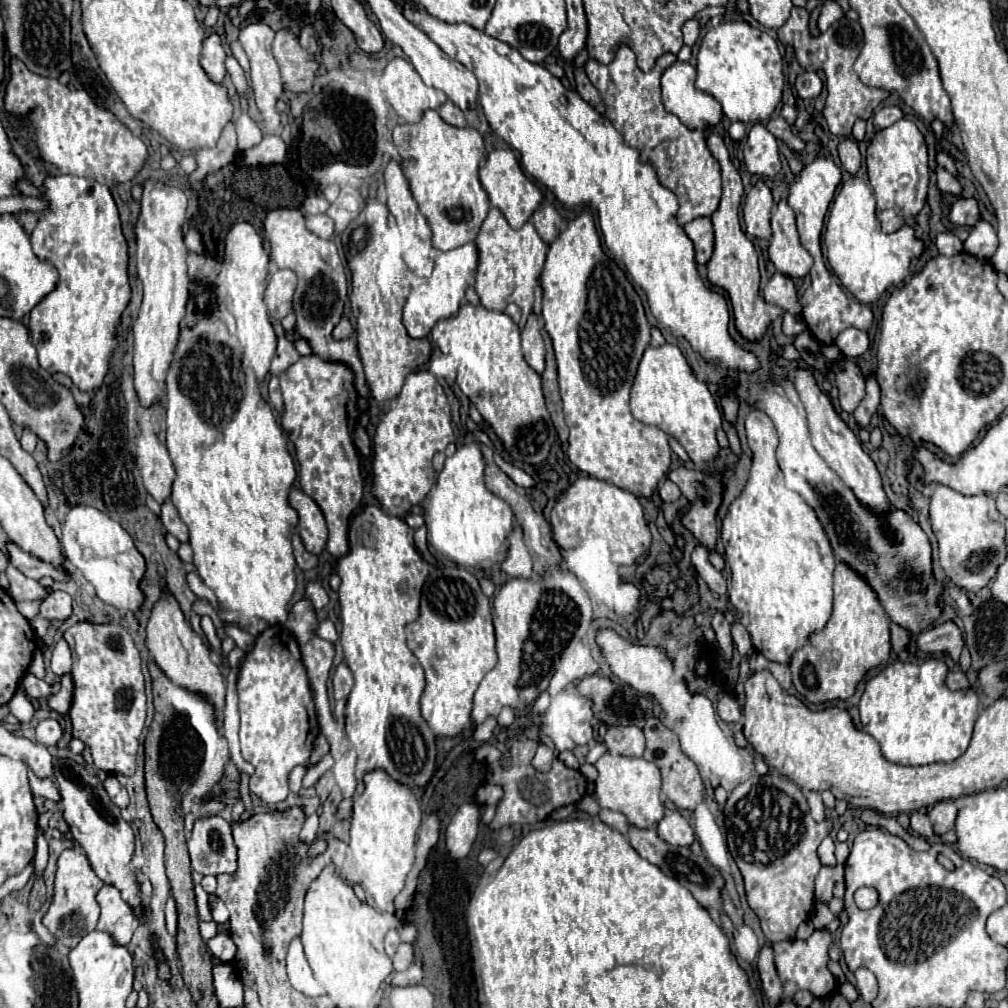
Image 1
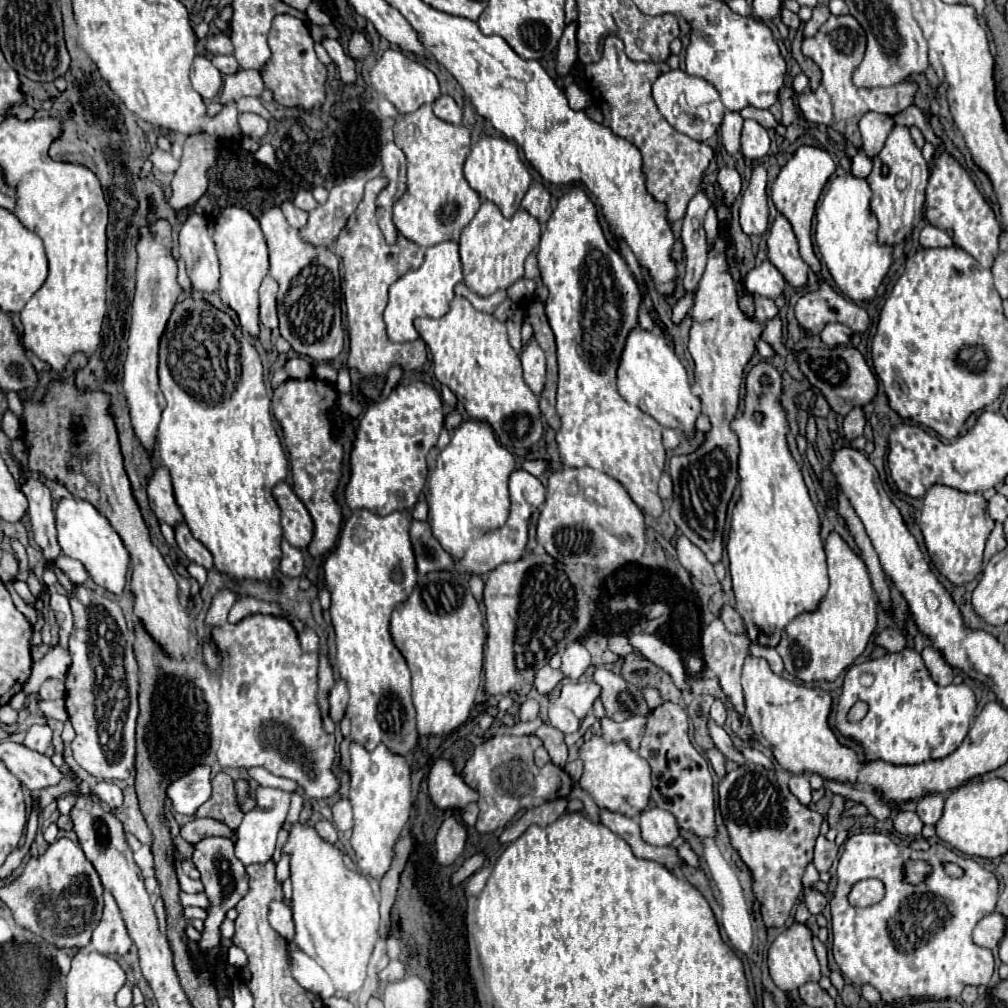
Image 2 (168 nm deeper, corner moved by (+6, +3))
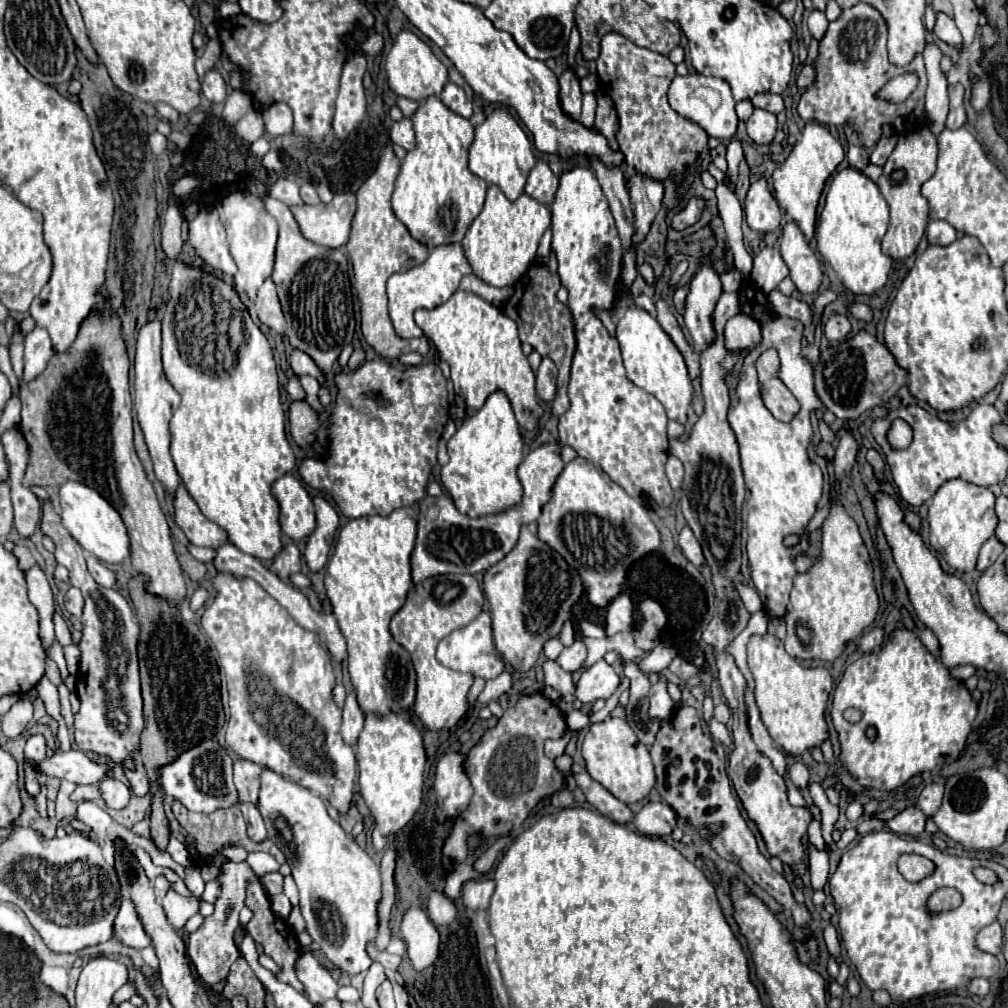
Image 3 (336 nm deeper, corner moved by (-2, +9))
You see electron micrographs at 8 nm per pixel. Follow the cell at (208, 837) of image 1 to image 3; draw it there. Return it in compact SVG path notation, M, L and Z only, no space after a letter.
M225 861L219 867L219 883L221 883L221 895L215 901L215 911L211 917L205 917L205 921L201 923L201 927L189 935L189 945L187 945L187 953L199 973L199 977L207 983L207 985L215 985L221 979L227 977L229 967L233 965L233 961L239 957L239 949L235 945L235 931L239 927L239 911L243 909L245 903L245 895L247 895L247 885L249 883L265 883L265 887L269 889L271 895L277 895L283 891L283 875L281 873L267 873L263 877L255 875L253 869L247 865L247 861Z

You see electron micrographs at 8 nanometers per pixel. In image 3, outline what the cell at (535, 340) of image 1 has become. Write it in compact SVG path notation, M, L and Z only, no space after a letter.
M549 357L541 359L539 369L535 371L537 379L537 395L543 401L553 401L555 397L555 381L557 381L557 367Z

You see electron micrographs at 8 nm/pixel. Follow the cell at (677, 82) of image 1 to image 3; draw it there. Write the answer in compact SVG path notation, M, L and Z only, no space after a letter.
M689 73L685 77L675 77L669 87L669 105L683 115L685 119L697 123L709 137L731 139L737 131L737 115L735 115L735 99L731 95L731 87L717 77L707 77L701 73Z

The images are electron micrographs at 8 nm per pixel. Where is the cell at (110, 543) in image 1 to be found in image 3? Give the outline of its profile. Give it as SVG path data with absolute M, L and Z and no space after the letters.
M67 481L59 489L59 499L61 499L63 527L85 551L89 551L91 555L109 565L121 565L131 555L127 529L121 521L121 515L95 489L75 481Z

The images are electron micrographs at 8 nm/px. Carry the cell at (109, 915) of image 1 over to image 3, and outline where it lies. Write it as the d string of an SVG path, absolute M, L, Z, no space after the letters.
M125 899L119 907L119 913L115 917L115 923L113 923L113 935L127 947L133 947L133 949L143 949L143 947L149 947L151 941L135 913L135 907L129 899Z

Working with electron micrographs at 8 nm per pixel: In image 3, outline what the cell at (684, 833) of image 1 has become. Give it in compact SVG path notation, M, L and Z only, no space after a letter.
M651 801L635 815L633 823L643 835L665 837L677 827L677 813L663 801Z

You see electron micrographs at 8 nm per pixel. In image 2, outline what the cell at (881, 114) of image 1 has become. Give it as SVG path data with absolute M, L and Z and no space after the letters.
M867 113L859 121L859 129L861 129L861 137L863 137L863 151L869 159L873 159L881 151L893 125L895 125L893 119L889 115L881 115L881 113Z

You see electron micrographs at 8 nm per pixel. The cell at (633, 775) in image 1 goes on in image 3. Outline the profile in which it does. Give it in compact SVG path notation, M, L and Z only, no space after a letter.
M609 717L601 723L593 723L583 739L583 757L587 765L587 773L601 783L613 797L623 803L637 803L649 795L655 787L655 771L653 761L647 747L637 739L633 729L625 719Z

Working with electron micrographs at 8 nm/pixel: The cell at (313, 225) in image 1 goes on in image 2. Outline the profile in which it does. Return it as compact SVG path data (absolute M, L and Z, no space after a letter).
M283 201L279 207L281 207L283 215L287 217L287 221L289 221L295 229L299 229L299 227L303 227L303 225L307 223L307 213L301 211L299 207L295 207L291 201Z

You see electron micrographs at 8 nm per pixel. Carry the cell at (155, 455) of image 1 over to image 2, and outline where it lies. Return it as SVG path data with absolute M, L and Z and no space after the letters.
M165 467L155 469L155 473L151 475L147 495L149 495L149 505L151 505L153 513L157 515L157 519L167 523L169 527L177 527L177 523L185 521L181 515L181 509L173 497L171 477Z

